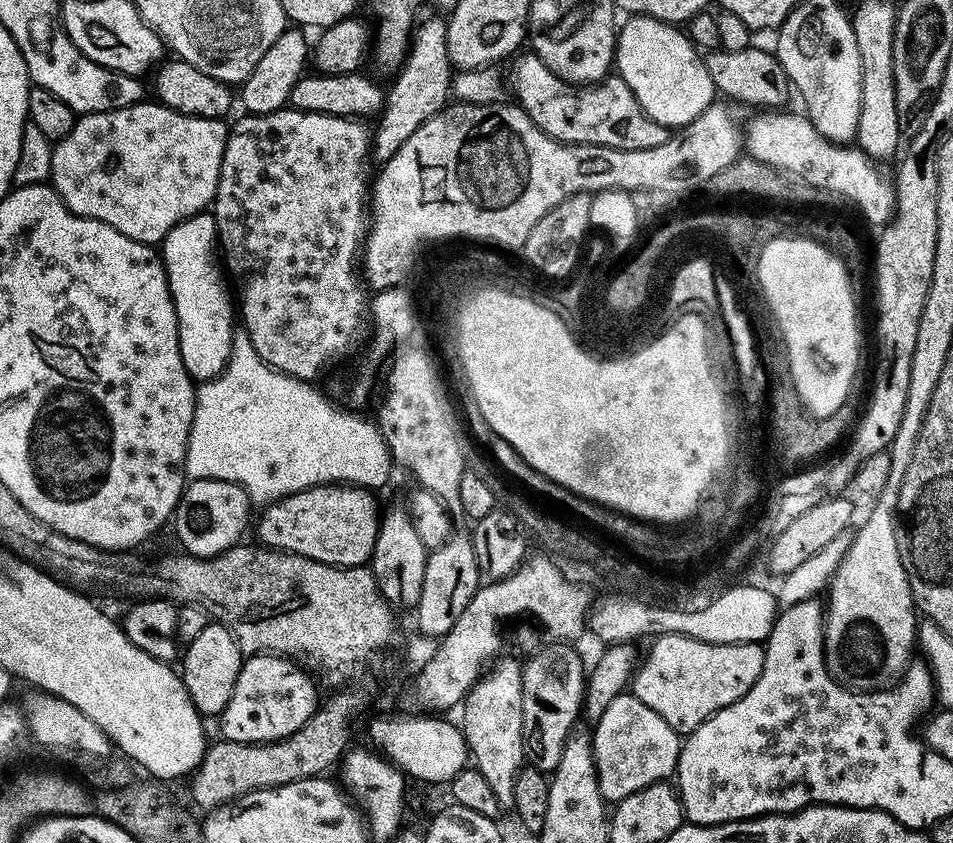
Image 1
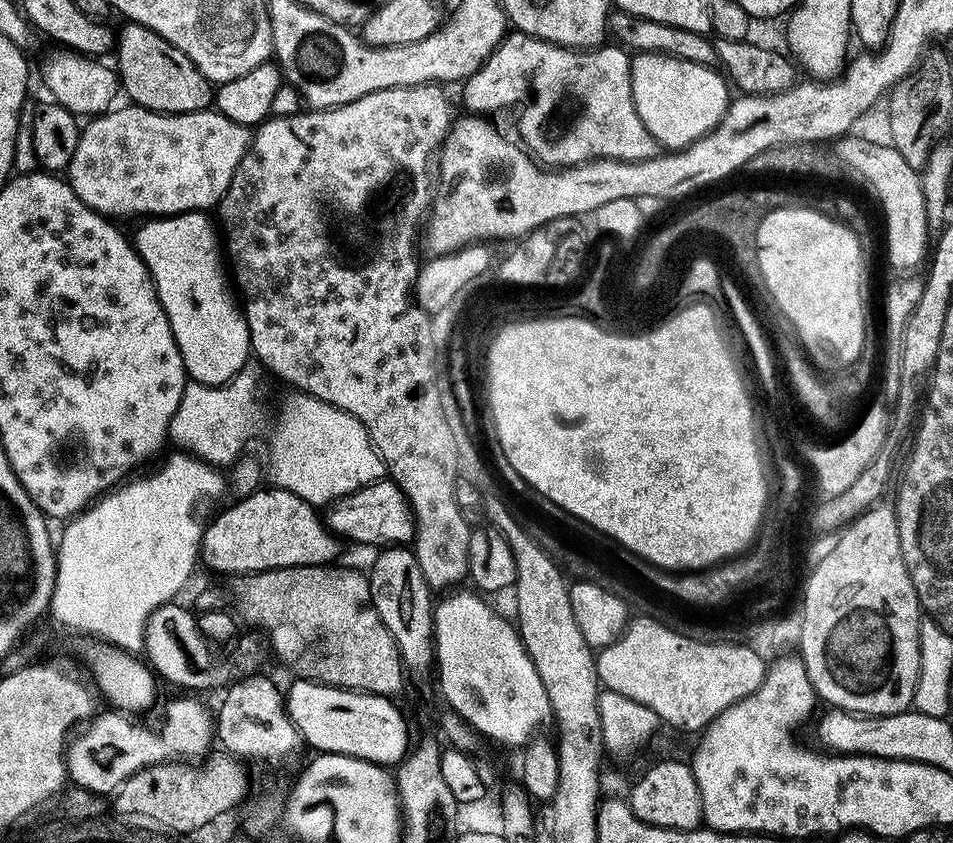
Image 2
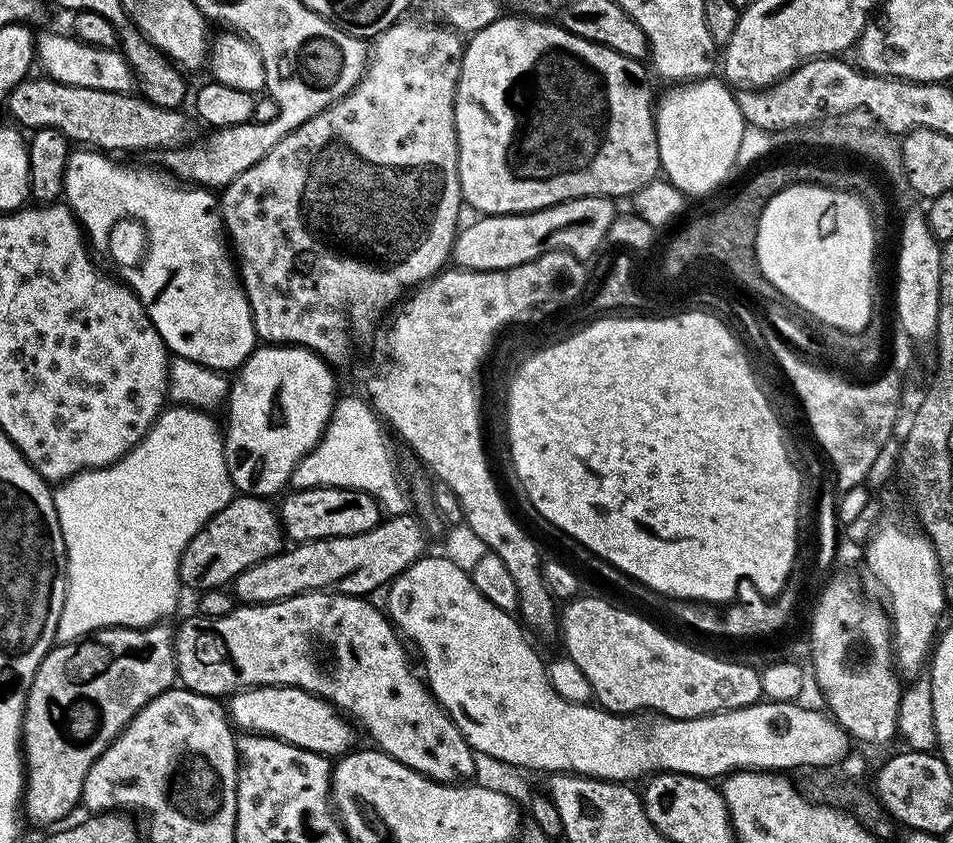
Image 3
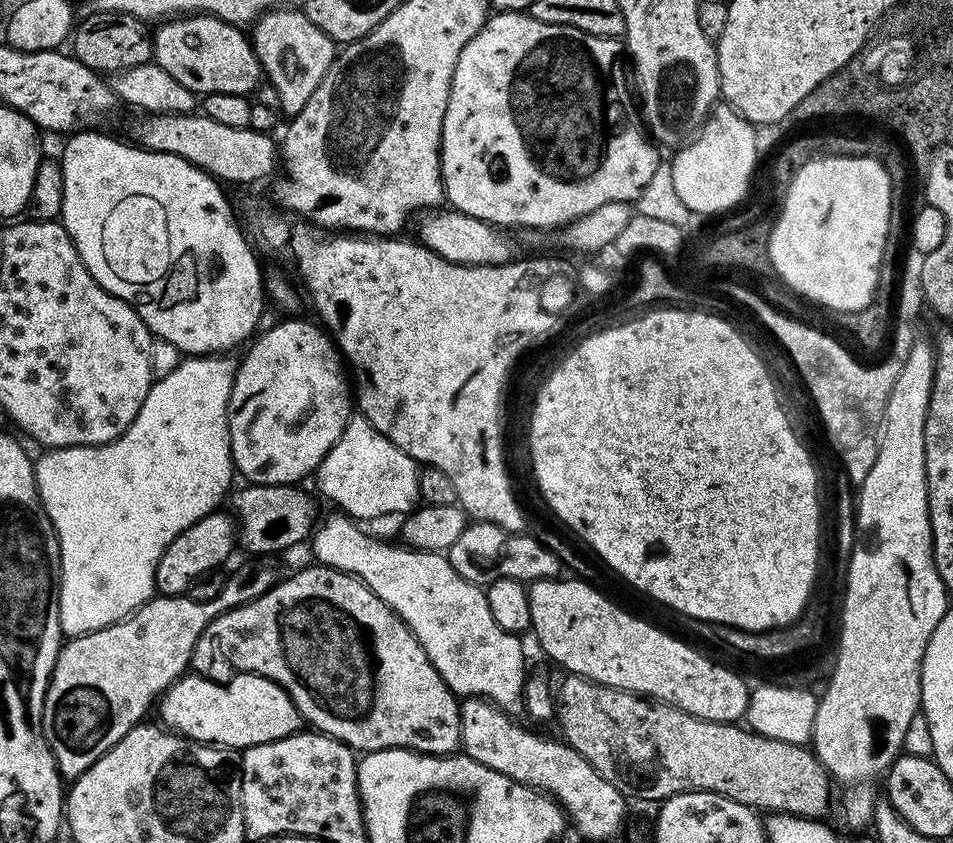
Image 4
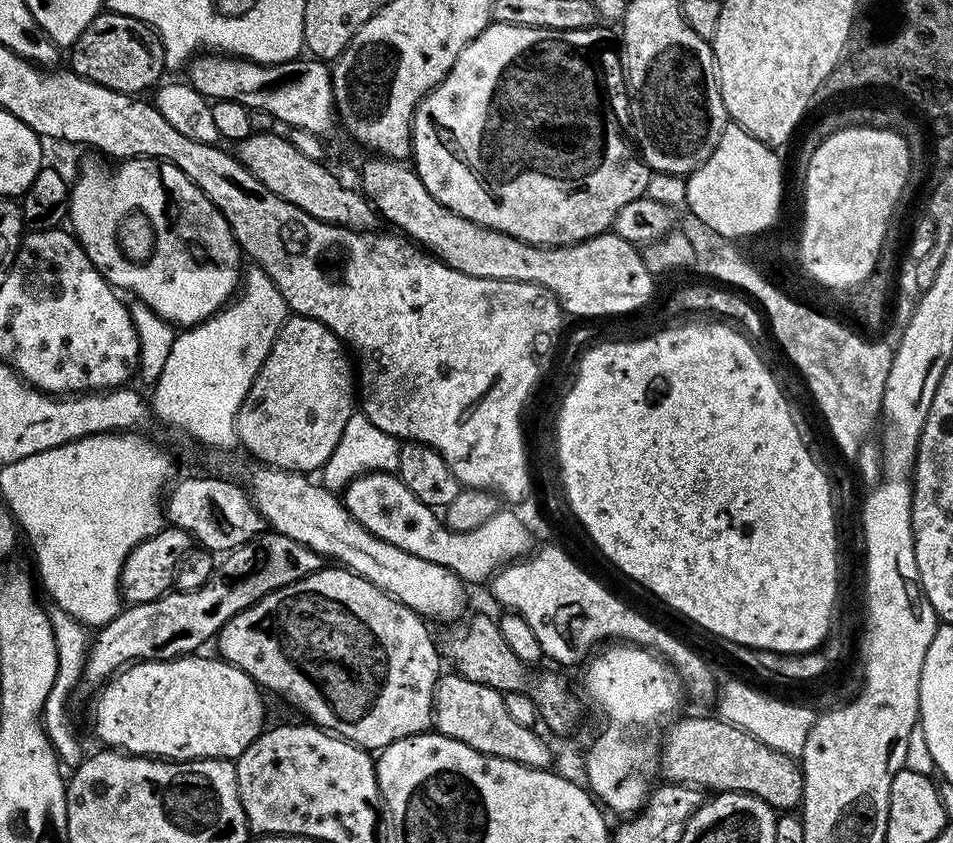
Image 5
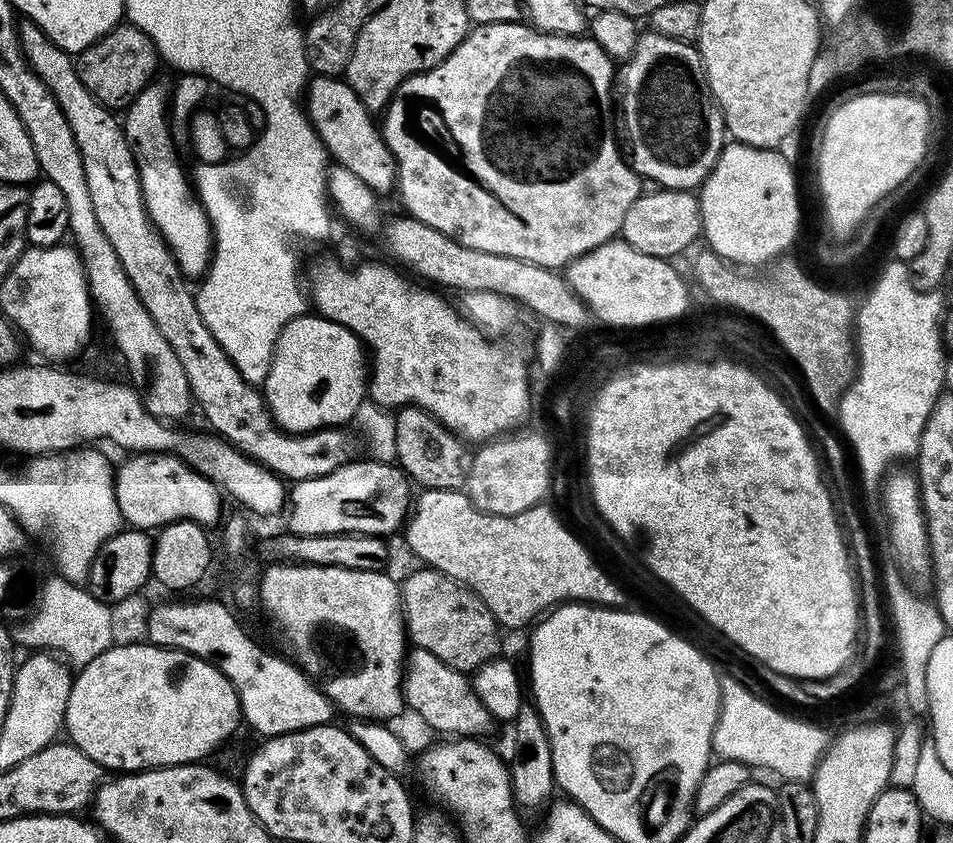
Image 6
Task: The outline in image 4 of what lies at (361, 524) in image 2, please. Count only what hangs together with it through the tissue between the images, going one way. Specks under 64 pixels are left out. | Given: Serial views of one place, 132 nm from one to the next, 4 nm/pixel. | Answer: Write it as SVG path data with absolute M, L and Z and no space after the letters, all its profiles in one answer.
M248 484L237 487L231 497L235 519L238 521L238 540L252 554L281 554L313 535L317 527L316 504L294 484Z

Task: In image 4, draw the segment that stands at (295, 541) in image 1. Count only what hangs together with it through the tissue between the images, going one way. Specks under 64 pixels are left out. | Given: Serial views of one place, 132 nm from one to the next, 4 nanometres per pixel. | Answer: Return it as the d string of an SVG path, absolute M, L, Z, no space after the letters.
M217 510L194 522L162 554L156 567L156 592L162 596L183 596L197 580L217 571L219 564L228 560L232 547L238 544L238 524L227 511Z

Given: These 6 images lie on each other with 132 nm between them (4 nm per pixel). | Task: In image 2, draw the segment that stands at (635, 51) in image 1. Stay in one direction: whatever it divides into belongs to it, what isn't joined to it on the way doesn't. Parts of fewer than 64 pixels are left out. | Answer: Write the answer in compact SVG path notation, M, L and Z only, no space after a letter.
M641 52L633 55L631 62L632 93L638 118L642 118L646 130L650 130L661 149L690 147L695 140L712 131L724 117L730 103L729 85L715 67L661 56L658 52Z

